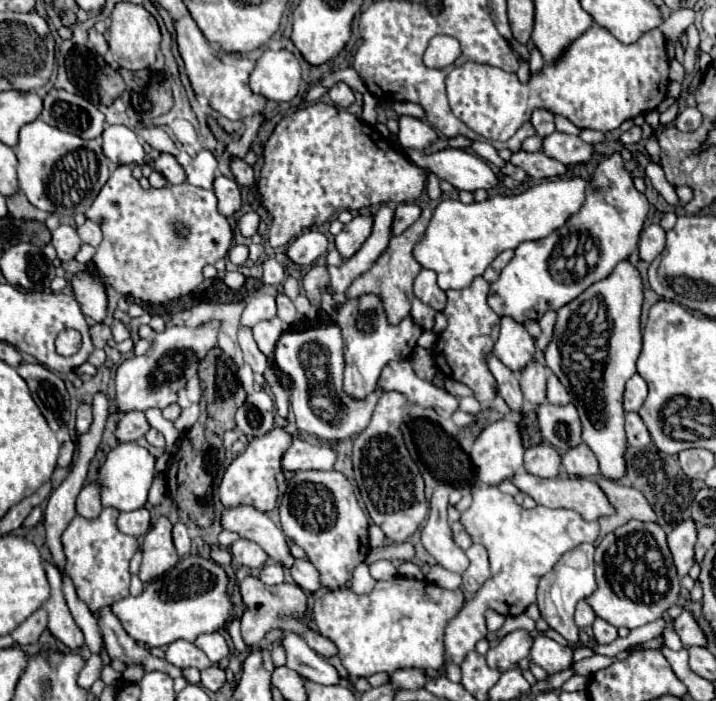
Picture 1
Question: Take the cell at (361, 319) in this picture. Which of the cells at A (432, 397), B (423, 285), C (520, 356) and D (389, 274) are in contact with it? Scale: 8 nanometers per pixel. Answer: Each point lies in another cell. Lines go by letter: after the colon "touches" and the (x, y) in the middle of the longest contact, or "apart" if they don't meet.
A: touches (385, 366)
B: apart
C: apart
D: touches (383, 307)

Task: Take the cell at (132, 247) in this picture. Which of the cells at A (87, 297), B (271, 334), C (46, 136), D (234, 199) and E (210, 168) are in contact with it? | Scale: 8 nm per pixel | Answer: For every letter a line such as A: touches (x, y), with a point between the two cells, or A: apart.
A: touches (101, 277)
B: apart
C: touches (98, 191)
D: touches (217, 206)
E: touches (200, 187)

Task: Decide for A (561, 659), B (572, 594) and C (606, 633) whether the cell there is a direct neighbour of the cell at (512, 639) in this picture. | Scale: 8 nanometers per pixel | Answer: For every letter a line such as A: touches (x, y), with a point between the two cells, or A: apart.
A: touches (531, 648)
B: apart
C: apart

